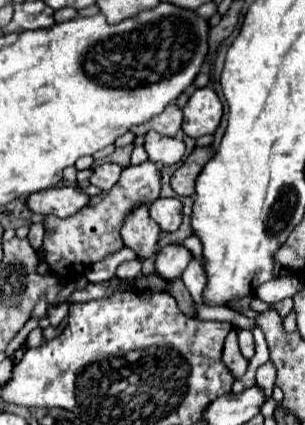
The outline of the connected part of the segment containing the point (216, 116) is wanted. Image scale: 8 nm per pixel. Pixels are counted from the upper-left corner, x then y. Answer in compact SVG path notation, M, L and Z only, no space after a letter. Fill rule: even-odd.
M211 87L195 89L183 109L183 133L189 137L201 137L215 133L223 117L223 105Z

